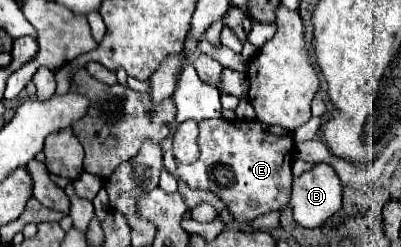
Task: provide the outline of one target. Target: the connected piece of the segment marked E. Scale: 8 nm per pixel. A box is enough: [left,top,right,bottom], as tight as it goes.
[175,119,293,221]

